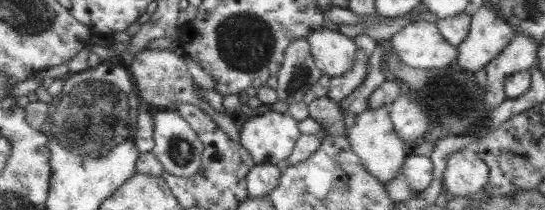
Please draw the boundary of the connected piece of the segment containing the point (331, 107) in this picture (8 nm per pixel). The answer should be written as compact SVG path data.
M319 97L312 100L307 105L308 117L313 118L323 124L330 135L345 136L346 124L344 115L339 103L334 102L330 97Z

